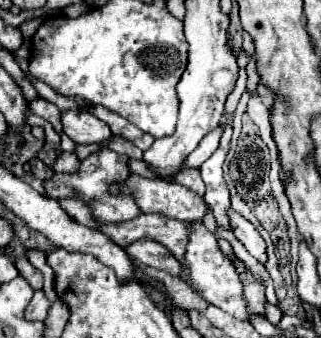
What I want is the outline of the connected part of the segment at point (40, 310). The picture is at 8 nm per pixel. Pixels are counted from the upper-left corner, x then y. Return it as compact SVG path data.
M35 291L31 303L25 309L25 319L27 321L45 321L47 313L49 313L49 301L45 299L43 291Z

